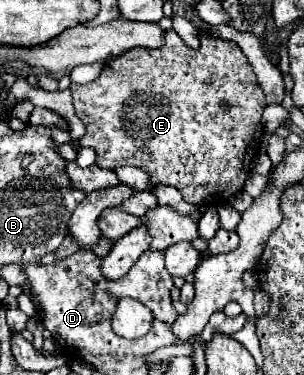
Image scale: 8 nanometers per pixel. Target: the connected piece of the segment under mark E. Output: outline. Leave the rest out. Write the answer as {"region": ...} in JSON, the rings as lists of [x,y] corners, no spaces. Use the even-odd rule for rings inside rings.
{"region":[[[171,29],[165,33],[165,47],[145,51],[133,49],[123,57],[111,59],[95,81],[87,85],[71,85],[71,95],[75,113],[87,127],[79,145],[95,149],[95,165],[103,169],[137,165],[153,179],[153,183],[175,187],[191,205],[201,205],[205,201],[227,203],[235,193],[241,193],[245,179],[251,173],[253,157],[261,147],[261,113],[265,109],[265,95],[241,47],[231,41],[201,37],[201,47],[193,51]],[[223,101],[227,101],[231,109],[223,109]]]}

